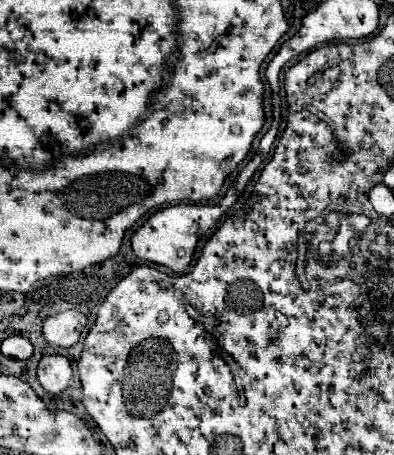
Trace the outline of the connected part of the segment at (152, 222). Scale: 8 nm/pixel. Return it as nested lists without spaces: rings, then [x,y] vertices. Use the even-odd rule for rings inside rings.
[[[230,188],[218,204],[176,204],[176,206],[168,206],[168,208],[162,208],[158,212],[154,212],[132,234],[134,254],[142,260],[166,266],[174,272],[182,272],[192,260],[192,254],[194,254],[196,242],[200,238],[200,232],[206,232],[206,230],[214,228],[216,222],[220,220],[220,216],[236,202],[236,198],[238,198],[236,190]]]

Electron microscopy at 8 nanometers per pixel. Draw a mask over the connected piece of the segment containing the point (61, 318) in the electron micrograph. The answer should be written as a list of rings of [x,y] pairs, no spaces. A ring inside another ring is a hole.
[[[66,310],[46,318],[42,326],[42,334],[48,344],[68,348],[80,340],[84,326],[86,326],[86,316],[82,312]]]

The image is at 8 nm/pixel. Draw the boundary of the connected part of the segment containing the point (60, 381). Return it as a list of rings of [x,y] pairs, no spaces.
[[[42,356],[38,362],[38,382],[50,394],[60,394],[72,378],[72,366],[66,356]]]

